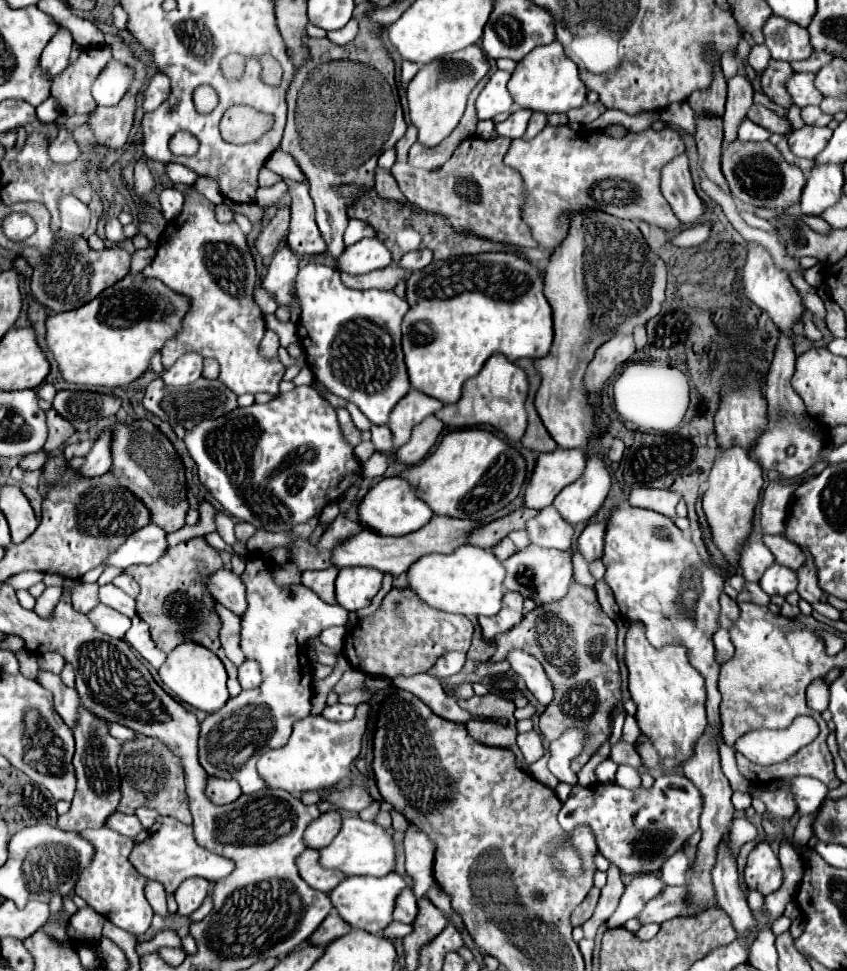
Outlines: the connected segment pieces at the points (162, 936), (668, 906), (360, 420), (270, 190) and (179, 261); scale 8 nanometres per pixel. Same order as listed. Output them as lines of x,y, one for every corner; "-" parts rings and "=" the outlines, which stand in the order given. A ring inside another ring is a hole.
160,931
160,933
156,933
156,937
152,941
138,943
136,945
136,951
138,951
138,955
144,955
148,951
158,951
160,947
176,947
176,949
182,949
180,935
174,933
174,931
=
664,887
664,891
660,891
660,895
656,895
656,899
652,899
648,905
644,905
644,911
640,911
640,915
636,919
640,921
640,925
646,925
646,923
662,925
668,919
686,915
688,905
684,903
684,895
686,895
684,887
=
348,403
346,405
346,409
350,411
350,415
352,415
352,419
354,419
354,425
360,429
360,431
368,431
370,427
372,427
372,423
360,413
360,409
356,407
356,405
352,405
352,403
=
280,181
280,183
272,185
272,187
258,189
258,193
256,193
256,203
258,203
260,207
268,207
268,205
278,203
284,195
286,195
286,183
=
190,185
184,195
180,217
166,225
158,243
158,253
142,273
162,279
170,289
188,295
192,301
192,309
182,323
182,333
162,349
164,369
170,369
176,359
188,351
196,351
204,359
216,359
220,363
218,379
232,393
280,395
280,381
286,367
278,357
264,359
260,355
266,323
254,301
258,273
246,235
236,221
222,225
216,219
216,205

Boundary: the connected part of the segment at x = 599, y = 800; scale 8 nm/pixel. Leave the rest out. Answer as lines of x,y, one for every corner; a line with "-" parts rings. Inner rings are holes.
660,775
650,789
626,789
618,783
594,783
572,793
558,814
562,829
570,835
582,825
592,827
600,855
626,875
658,873
662,865
684,847
698,831
702,811
700,791
684,775

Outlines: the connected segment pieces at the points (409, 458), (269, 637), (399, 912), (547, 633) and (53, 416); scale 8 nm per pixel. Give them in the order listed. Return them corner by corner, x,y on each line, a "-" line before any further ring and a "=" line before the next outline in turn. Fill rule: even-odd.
434,415
424,419
420,425
414,427
412,439
396,451
396,459
400,463
406,463
406,465
416,465
434,447
434,443
436,443
438,435
442,433
442,429
444,429
444,423
440,419
436,419
=
250,553
250,561
244,571
244,585
246,585
246,599
248,609
242,615
242,641
240,647
246,655
246,659
254,659
262,667
264,683
258,689
242,691
238,697
232,697
220,711
208,715
202,721
200,731
200,765
206,769
208,775
220,777
220,779
234,779
240,783
242,793
254,793
266,787
264,779
256,771
256,761
270,749
282,747
288,741
288,735
292,733
294,721
304,719
312,705
312,663
306,657
306,641
314,635
320,635
328,627
340,627
348,623
348,611
342,605
330,605
324,603
312,589
304,585
292,585
292,587
278,587
270,577
270,563
264,555
=
406,889
406,891
400,893
400,897
398,897
398,901
396,901
394,919
396,919
396,921
402,921
402,923
408,923
408,925
414,925
416,915
418,915
416,897
414,897
412,889
=
572,583
570,593
552,605
542,605
530,611
516,627
496,637
498,651
492,661
502,661
512,647
534,655
552,679
554,699
540,715
540,733
550,743
566,729
580,727
588,733
588,745
572,761
572,771
578,773
582,765
610,735
610,713
620,701
620,669
616,661
616,623
602,613
596,591
-
618,687
618,699
616,699
=
54,409
46,411
46,419
48,419
48,439
46,439
44,451
54,451
72,435
72,427

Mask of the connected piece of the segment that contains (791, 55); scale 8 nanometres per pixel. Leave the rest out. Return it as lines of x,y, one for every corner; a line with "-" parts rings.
772,15
764,27
764,45
770,49
776,61
800,61
806,59
814,49
808,41
808,31
784,17

